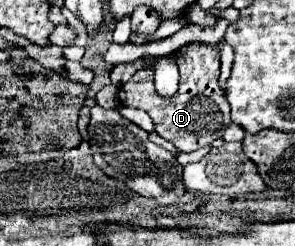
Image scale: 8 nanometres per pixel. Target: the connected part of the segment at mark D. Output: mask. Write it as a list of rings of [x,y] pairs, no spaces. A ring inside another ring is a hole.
[[[189,43],[185,47],[181,47],[177,51],[177,63],[179,63],[179,89],[173,97],[161,97],[157,91],[155,91],[155,85],[153,85],[153,69],[141,69],[137,71],[123,87],[119,87],[119,103],[123,107],[133,107],[133,109],[143,109],[149,113],[149,117],[153,119],[155,123],[155,131],[171,141],[179,151],[197,151],[205,145],[211,145],[215,139],[221,139],[223,137],[223,129],[227,129],[227,125],[231,123],[231,117],[229,117],[229,105],[225,101],[225,95],[219,87],[219,47],[217,45],[203,45],[203,43]]]

